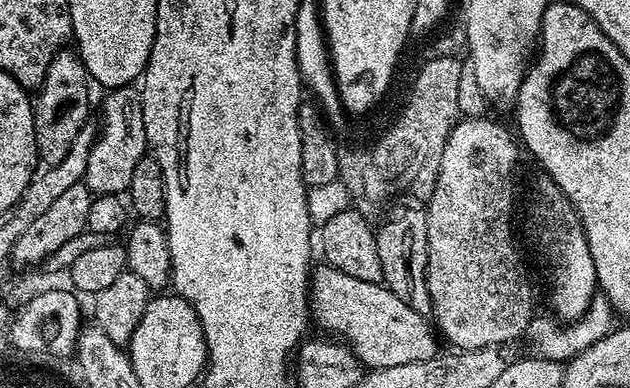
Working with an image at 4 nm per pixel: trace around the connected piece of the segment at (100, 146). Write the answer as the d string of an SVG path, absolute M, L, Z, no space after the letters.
M134 85L119 86L115 90L107 90L107 99L103 102L103 126L98 127L97 137L89 152L89 164L85 168L83 181L91 189L92 195L118 194L126 191L129 180L133 180L133 168L137 168L137 160L141 160L149 150L145 136L145 116L143 115L143 96Z

